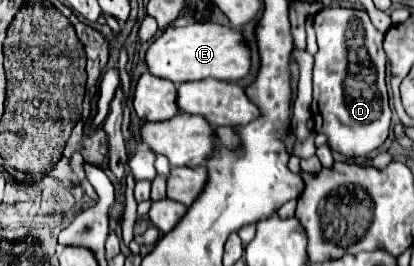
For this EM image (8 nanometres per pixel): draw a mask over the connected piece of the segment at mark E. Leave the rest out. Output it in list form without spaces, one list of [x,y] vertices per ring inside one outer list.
[[[199,22],[183,28],[169,26],[163,34],[159,34],[147,50],[147,66],[159,78],[169,78],[173,84],[193,82],[193,80],[225,80],[239,82],[251,72],[251,50],[239,30],[233,30],[223,24]]]

